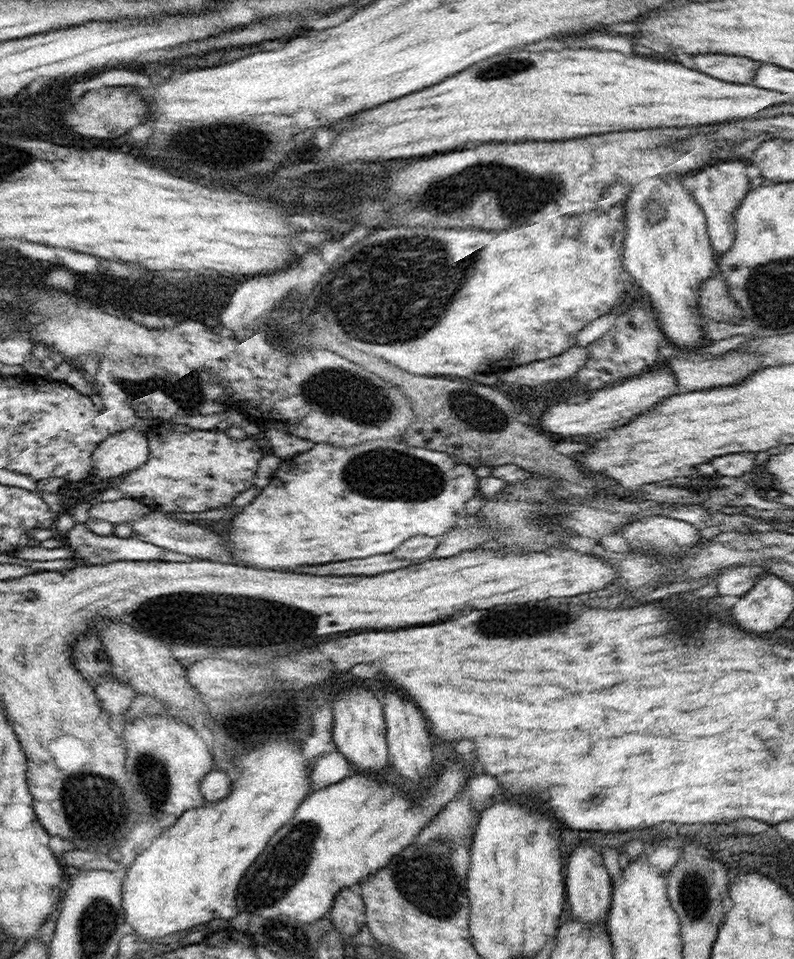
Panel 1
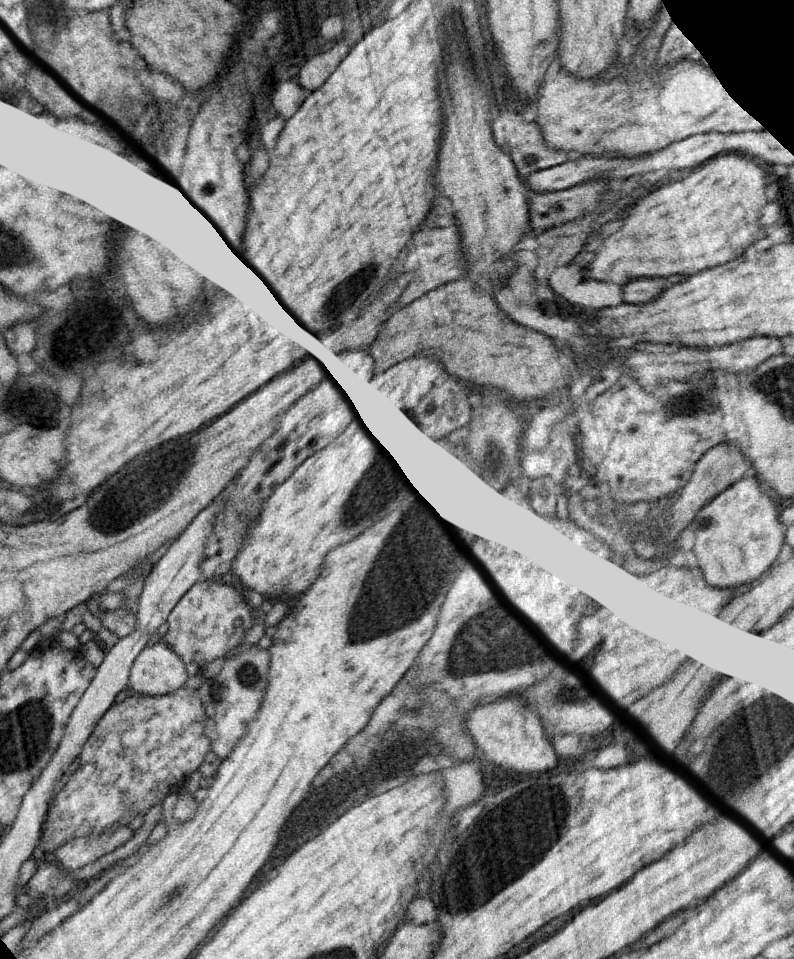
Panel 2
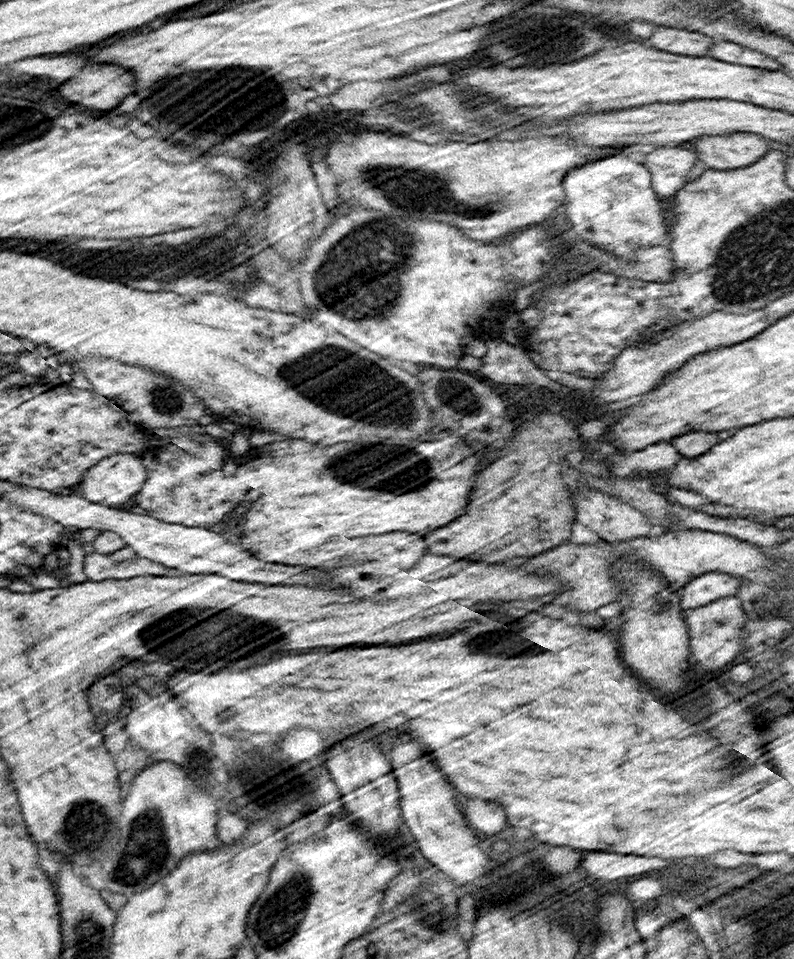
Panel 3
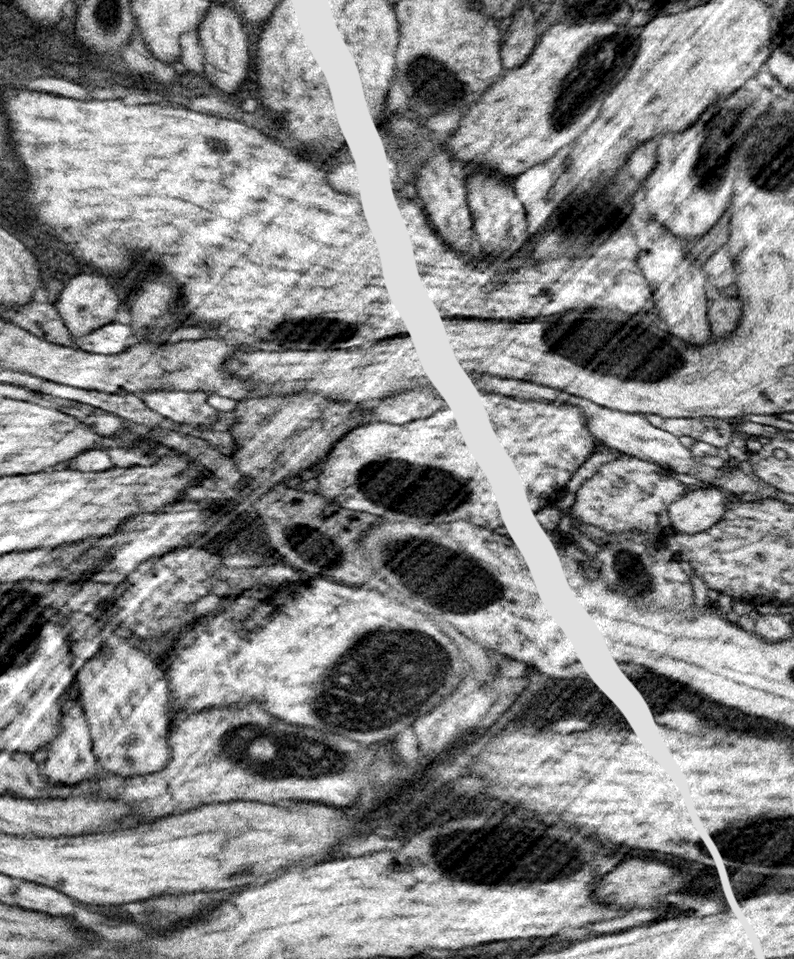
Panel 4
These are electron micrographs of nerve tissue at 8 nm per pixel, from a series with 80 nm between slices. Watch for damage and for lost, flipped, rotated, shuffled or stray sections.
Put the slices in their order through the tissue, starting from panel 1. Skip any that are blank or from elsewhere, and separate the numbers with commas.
1, 4, 3, 2

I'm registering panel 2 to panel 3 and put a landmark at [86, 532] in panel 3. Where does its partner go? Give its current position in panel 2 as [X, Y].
[113, 645]

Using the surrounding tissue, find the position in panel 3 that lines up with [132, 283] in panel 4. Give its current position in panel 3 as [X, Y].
[675, 655]

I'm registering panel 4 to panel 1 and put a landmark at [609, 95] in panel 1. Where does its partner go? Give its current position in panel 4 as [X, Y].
[153, 857]

